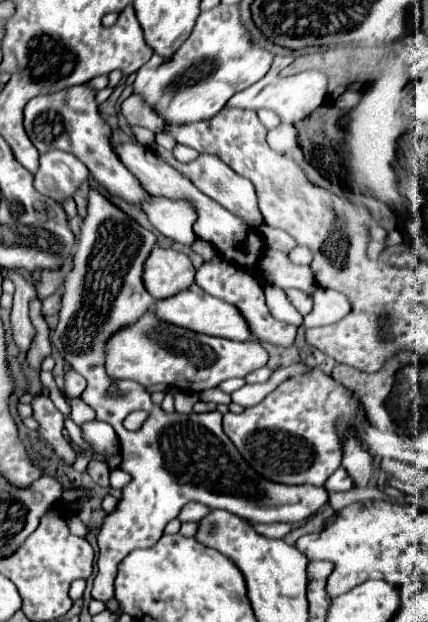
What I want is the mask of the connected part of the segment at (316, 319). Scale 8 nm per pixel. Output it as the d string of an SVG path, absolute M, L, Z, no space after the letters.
M319 289L319 295L313 295L313 301L313 311L303 317L303 327L307 329L337 323L351 311L349 299L331 289Z

